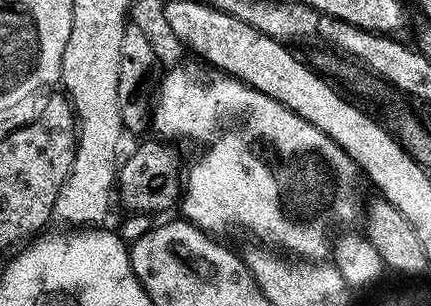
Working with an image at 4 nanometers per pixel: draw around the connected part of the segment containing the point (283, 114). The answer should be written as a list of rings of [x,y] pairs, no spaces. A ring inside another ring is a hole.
[[[175,68],[166,76],[167,73],[158,81],[157,95],[153,100],[153,128],[160,132],[158,135],[170,138],[175,142],[178,142],[177,140],[196,140],[199,144],[207,144],[210,140],[215,140],[208,146],[207,153],[191,169],[186,169],[185,195],[181,200],[182,215],[205,232],[223,234],[219,232],[227,232],[230,228],[244,228],[245,231],[252,232],[253,235],[264,240],[261,241],[264,245],[274,246],[292,257],[302,258],[307,262],[326,261],[332,255],[333,235],[331,236],[331,231],[341,227],[342,224],[353,223],[358,216],[360,219],[365,212],[365,202],[363,204],[363,196],[359,193],[361,171],[353,158],[345,150],[341,150],[341,146],[337,146],[337,142],[333,142],[333,138],[329,138],[324,132],[317,130],[317,126],[305,122],[305,118],[301,118],[296,112],[290,112],[281,102],[261,94],[247,84],[242,84],[234,76],[219,74],[216,75],[216,80],[194,80],[187,68]]]

